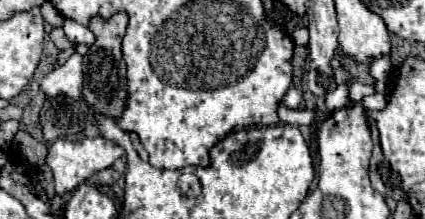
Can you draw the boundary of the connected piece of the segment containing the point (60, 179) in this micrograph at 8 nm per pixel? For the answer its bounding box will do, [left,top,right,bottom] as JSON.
[47,136,125,194]

